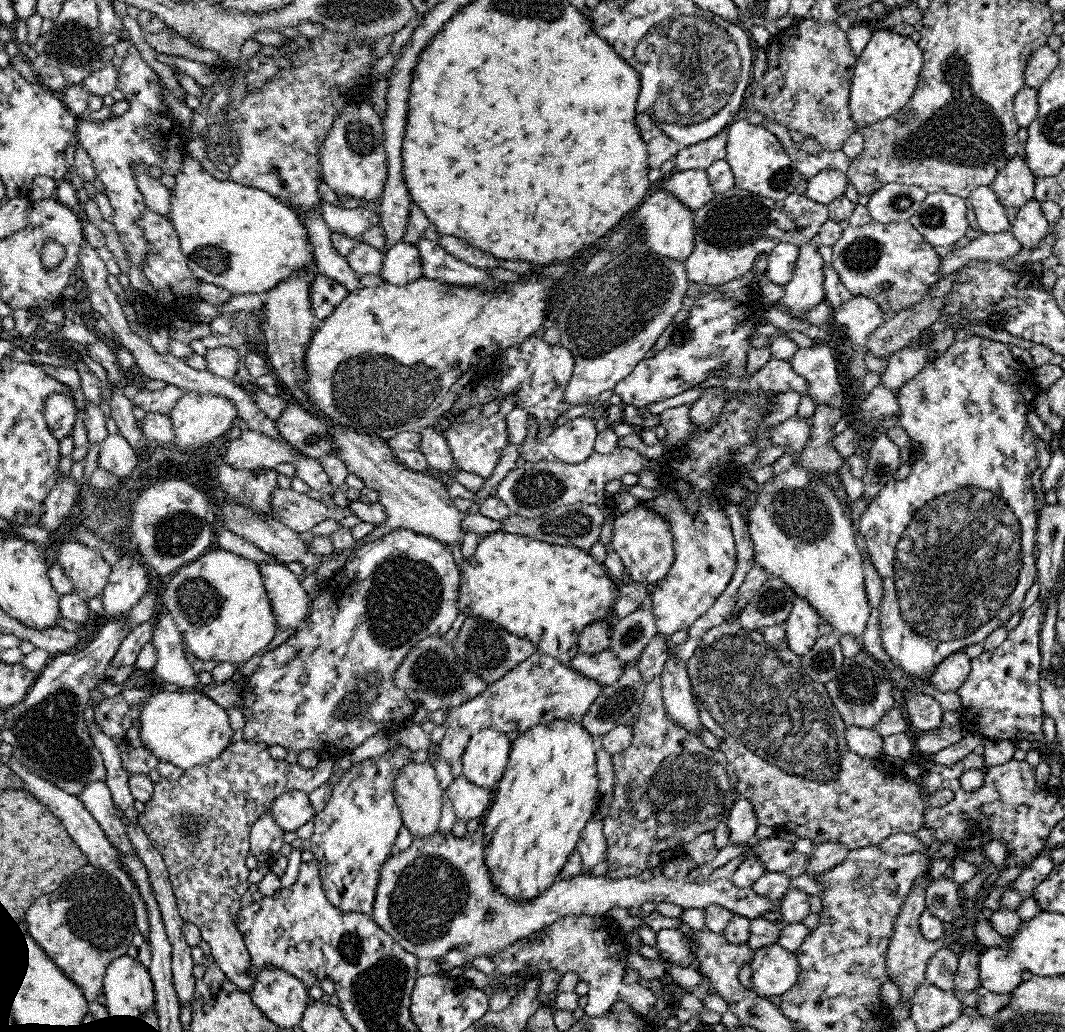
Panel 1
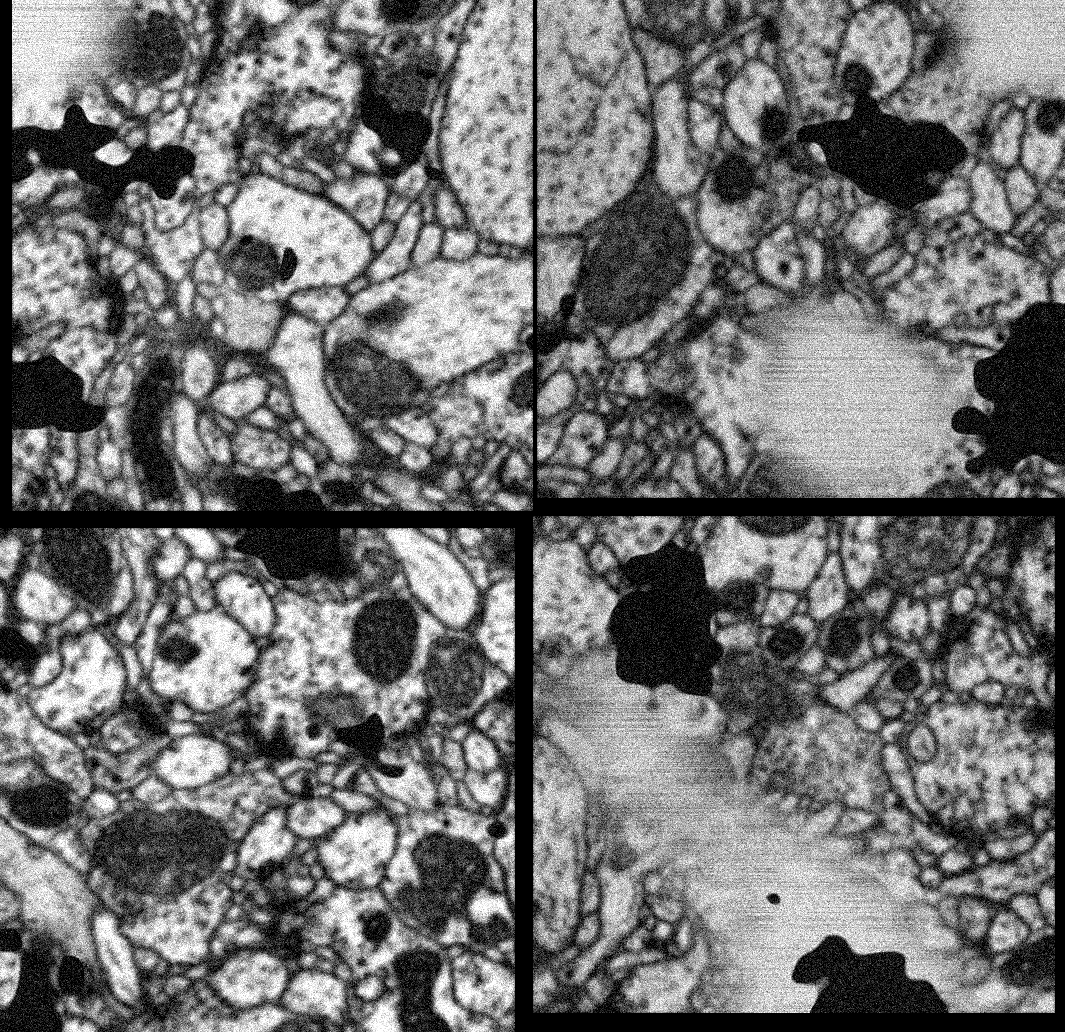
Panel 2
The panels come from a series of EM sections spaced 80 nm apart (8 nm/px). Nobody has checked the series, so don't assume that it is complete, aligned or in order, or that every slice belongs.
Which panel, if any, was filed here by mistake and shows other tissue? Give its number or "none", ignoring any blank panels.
none

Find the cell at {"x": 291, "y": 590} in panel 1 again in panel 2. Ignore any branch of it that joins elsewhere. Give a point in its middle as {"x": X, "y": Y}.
{"x": 237, "y": 595}

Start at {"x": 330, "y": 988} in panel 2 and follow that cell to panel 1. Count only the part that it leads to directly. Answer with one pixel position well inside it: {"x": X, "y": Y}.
{"x": 324, "y": 1027}

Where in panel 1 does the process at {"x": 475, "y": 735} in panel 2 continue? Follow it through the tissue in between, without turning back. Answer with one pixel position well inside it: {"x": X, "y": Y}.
{"x": 485, "y": 756}

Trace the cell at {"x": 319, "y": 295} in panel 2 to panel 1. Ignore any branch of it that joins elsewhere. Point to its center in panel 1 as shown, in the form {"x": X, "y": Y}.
{"x": 326, "y": 293}

